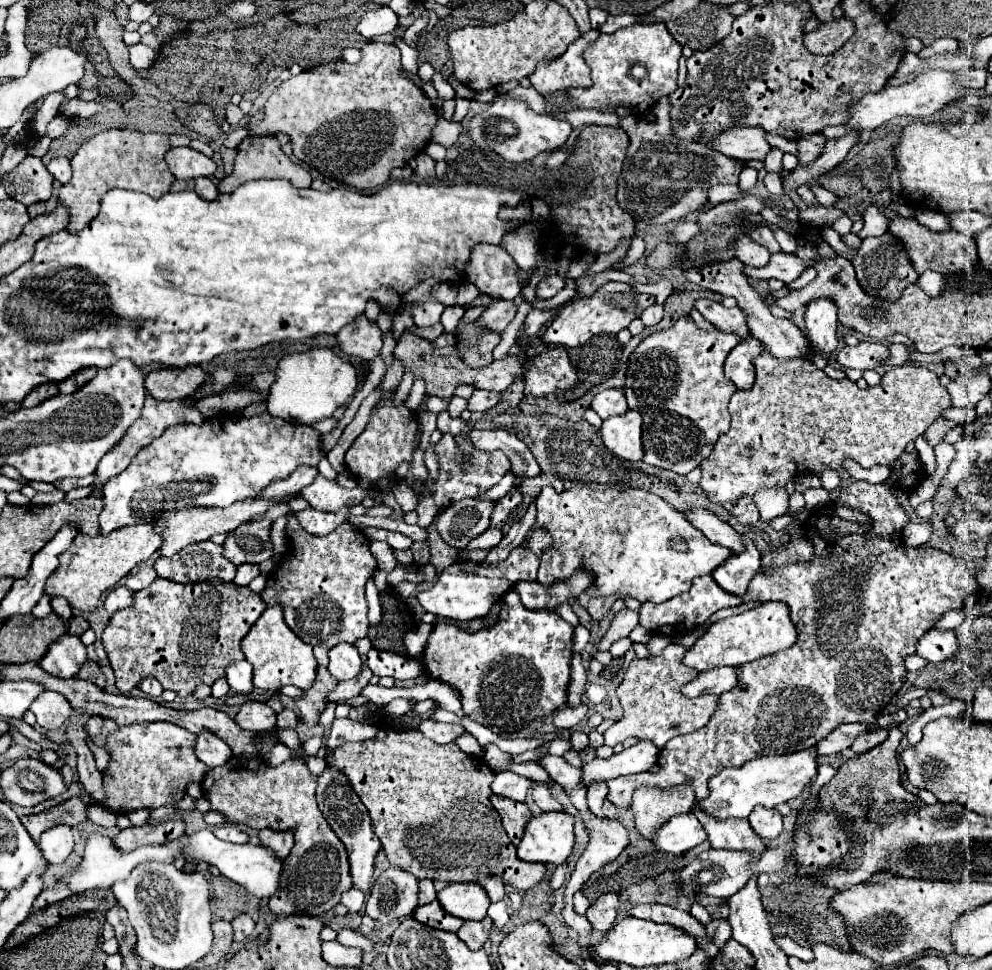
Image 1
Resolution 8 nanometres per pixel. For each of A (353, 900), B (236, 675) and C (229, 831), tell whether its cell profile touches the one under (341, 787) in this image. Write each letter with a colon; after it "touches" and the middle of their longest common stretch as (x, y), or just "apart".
A: touches (358, 889)
B: apart
C: apart

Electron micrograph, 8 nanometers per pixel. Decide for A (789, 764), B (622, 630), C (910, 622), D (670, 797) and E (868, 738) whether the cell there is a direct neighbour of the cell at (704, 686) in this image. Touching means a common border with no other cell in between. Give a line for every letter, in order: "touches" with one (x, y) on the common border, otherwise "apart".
A: apart
B: apart
C: touches (736, 683)
D: apart
E: apart

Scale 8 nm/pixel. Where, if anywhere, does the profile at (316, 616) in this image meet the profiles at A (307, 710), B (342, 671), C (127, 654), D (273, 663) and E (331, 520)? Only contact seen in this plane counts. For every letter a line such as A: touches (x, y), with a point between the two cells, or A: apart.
A: touches (321, 644)
B: touches (340, 643)
C: touches (263, 600)
D: touches (289, 626)
E: touches (315, 534)

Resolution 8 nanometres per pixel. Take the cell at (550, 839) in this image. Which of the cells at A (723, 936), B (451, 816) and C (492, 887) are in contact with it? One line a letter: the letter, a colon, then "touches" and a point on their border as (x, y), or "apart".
A: apart
B: touches (528, 861)
C: apart

